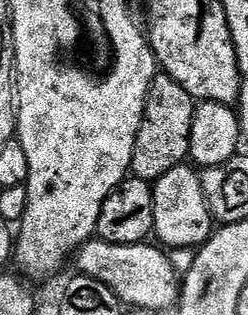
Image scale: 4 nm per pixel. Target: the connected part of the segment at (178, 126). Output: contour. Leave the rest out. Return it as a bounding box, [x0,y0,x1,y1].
[130,74,196,181]

